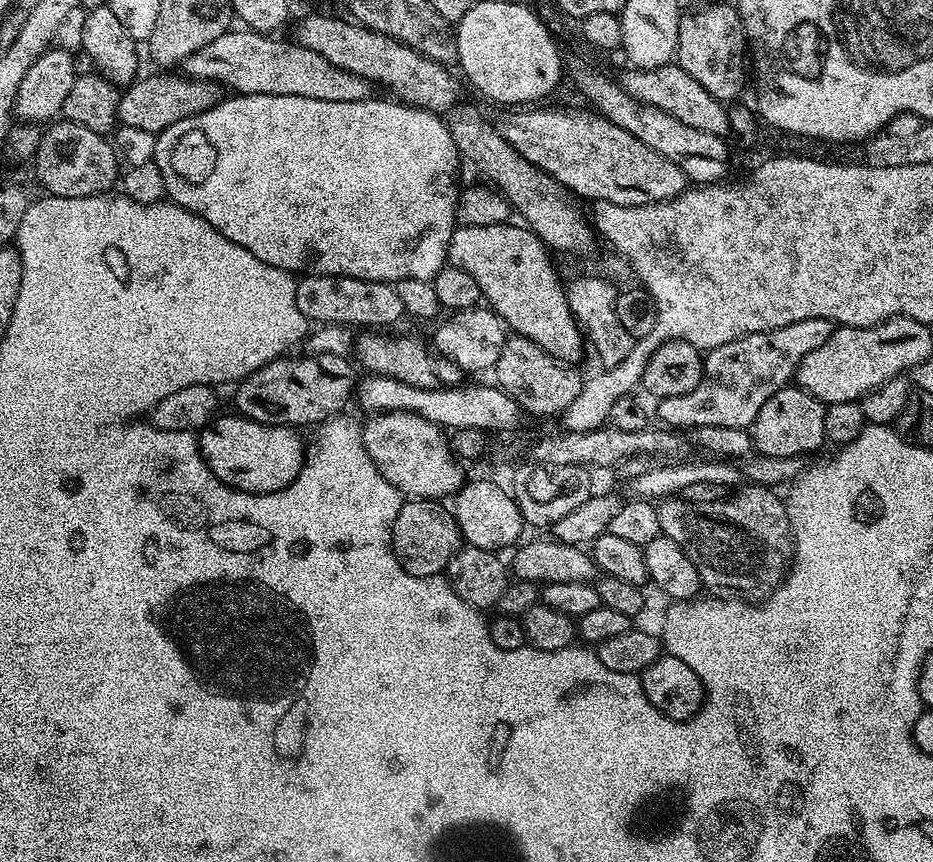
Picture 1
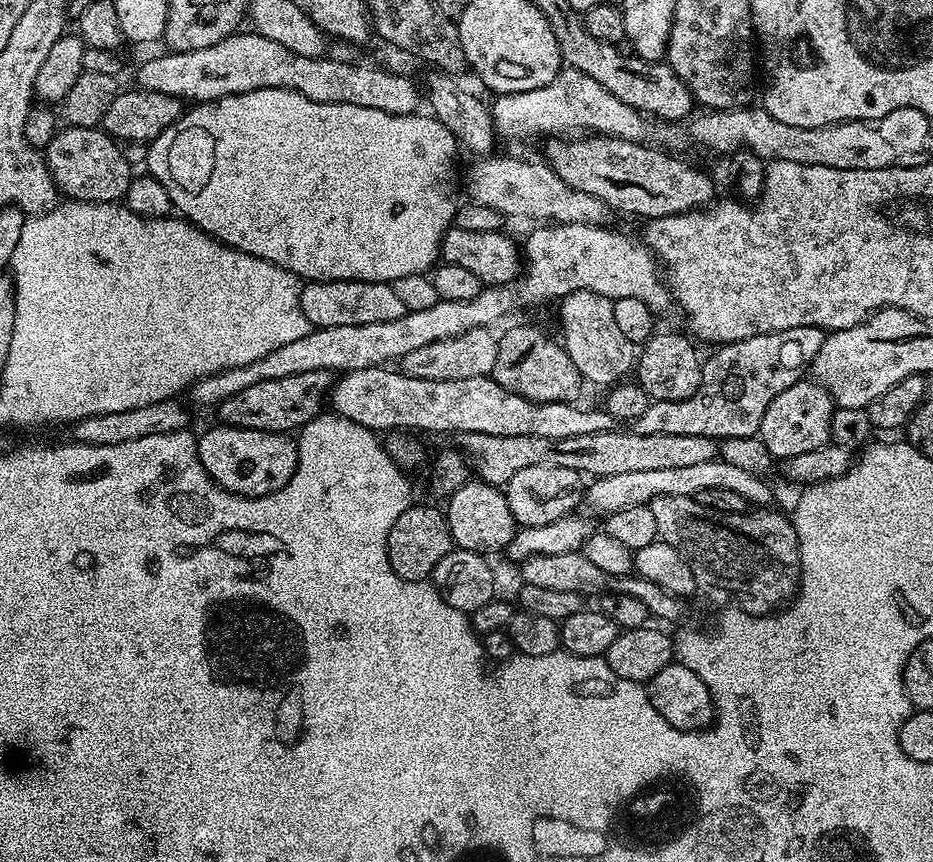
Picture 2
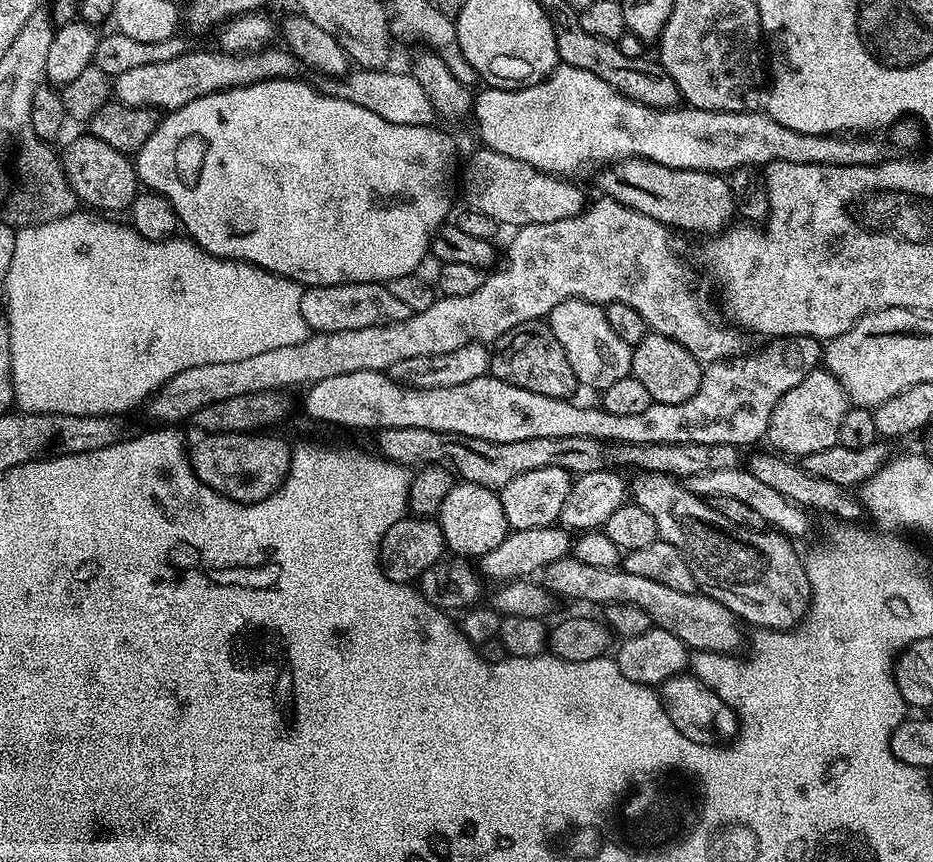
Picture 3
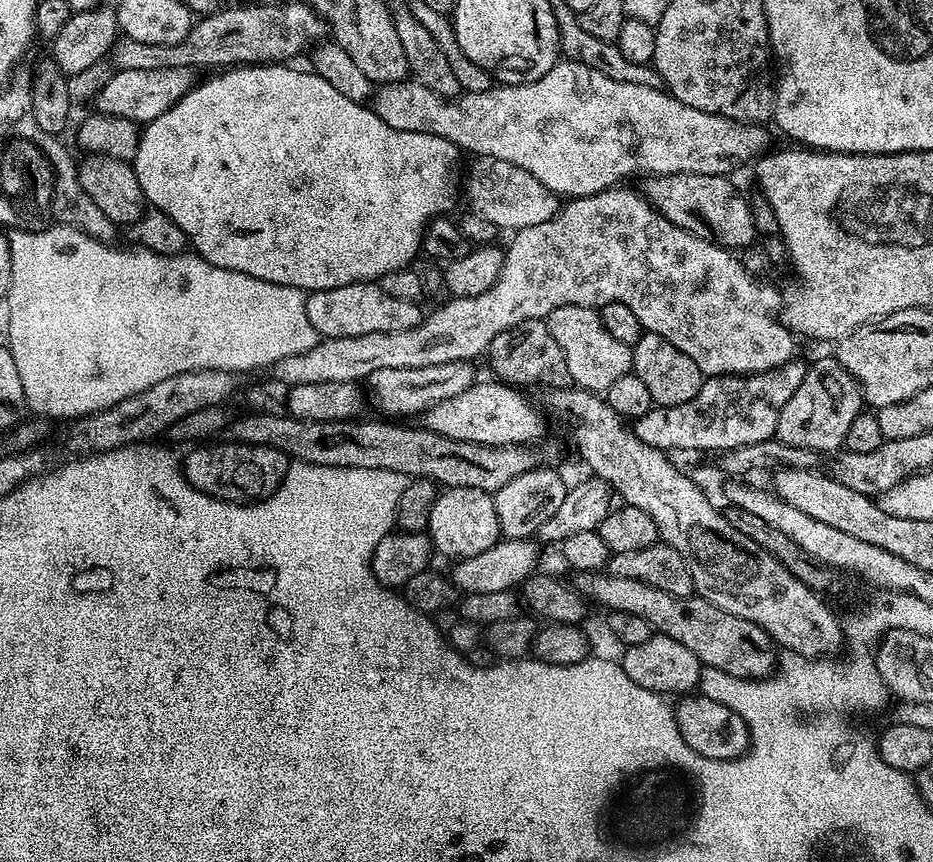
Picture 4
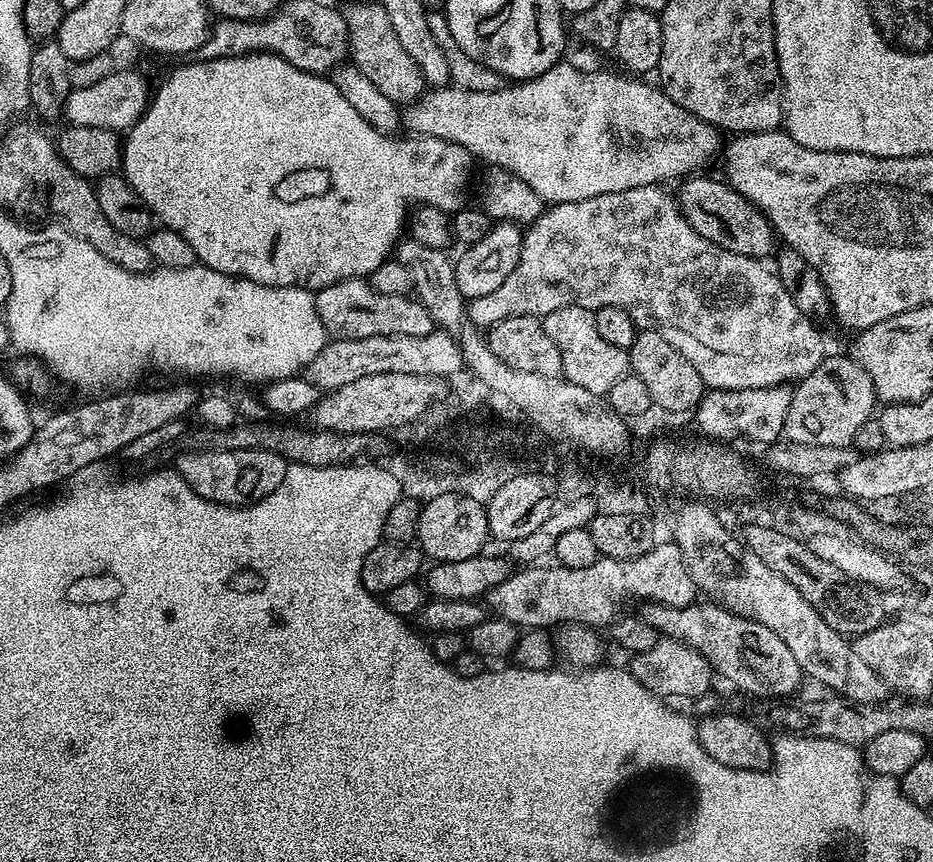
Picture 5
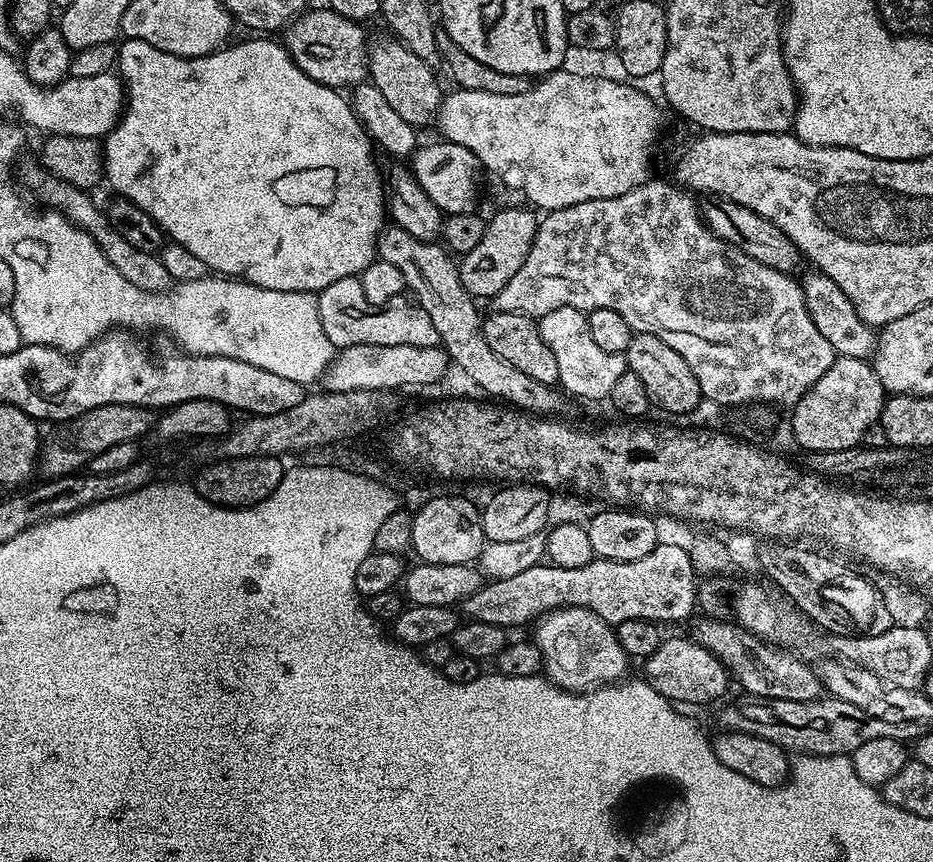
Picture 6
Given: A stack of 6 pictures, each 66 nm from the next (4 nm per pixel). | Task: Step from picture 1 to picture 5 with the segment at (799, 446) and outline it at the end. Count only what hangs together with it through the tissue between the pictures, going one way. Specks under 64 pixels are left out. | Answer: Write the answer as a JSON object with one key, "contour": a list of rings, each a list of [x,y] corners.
{"contour":[[[828,354],[805,380],[792,388],[784,436],[794,442],[806,442],[806,446],[846,448],[855,441],[864,423],[873,419],[877,408],[876,391],[874,382],[870,382],[870,374],[866,374],[866,370],[862,370],[860,363],[851,355]]]}

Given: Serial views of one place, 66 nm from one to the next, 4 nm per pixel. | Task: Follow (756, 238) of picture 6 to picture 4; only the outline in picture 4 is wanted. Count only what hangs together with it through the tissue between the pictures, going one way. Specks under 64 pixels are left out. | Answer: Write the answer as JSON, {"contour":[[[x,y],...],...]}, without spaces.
{"contour":[[[670,174],[669,176],[649,176],[643,181],[643,196],[652,203],[674,226],[708,240],[719,248],[740,250],[748,248],[756,236],[756,220],[752,217],[752,208],[740,197],[740,192],[731,184],[728,176],[711,176],[710,174]]]}

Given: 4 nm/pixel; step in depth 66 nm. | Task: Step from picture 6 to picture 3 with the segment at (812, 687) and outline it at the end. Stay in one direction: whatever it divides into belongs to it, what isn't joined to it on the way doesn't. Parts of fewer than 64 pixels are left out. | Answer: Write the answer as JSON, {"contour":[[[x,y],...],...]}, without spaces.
{"contour":[[[571,554],[558,562],[550,562],[542,569],[542,583],[553,596],[568,600],[581,600],[584,604],[629,604],[640,607],[650,614],[653,625],[681,640],[689,650],[696,648],[700,652],[711,654],[732,654],[740,644],[741,621],[722,602],[705,596],[703,592],[683,592],[662,586],[650,578],[641,578],[639,574],[630,574],[623,566],[589,566],[578,562]]]}

